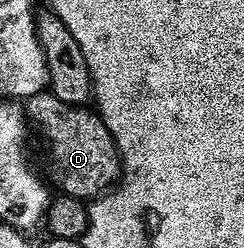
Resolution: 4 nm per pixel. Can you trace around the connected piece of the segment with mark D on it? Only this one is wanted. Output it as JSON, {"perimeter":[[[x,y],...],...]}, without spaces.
{"perimeter":[[[45,91],[27,98],[26,116],[35,128],[36,125],[40,128],[48,144],[48,157],[52,160],[51,184],[56,184],[61,194],[95,199],[117,184],[122,173],[120,152],[99,112],[83,105],[62,103],[51,91]]]}

